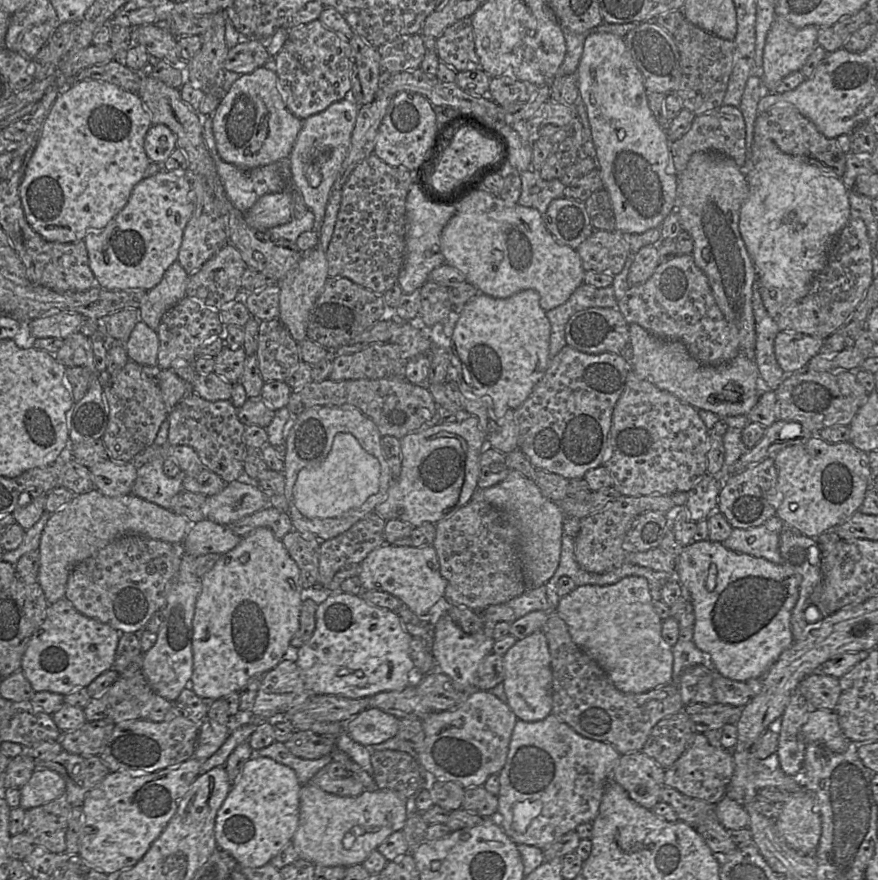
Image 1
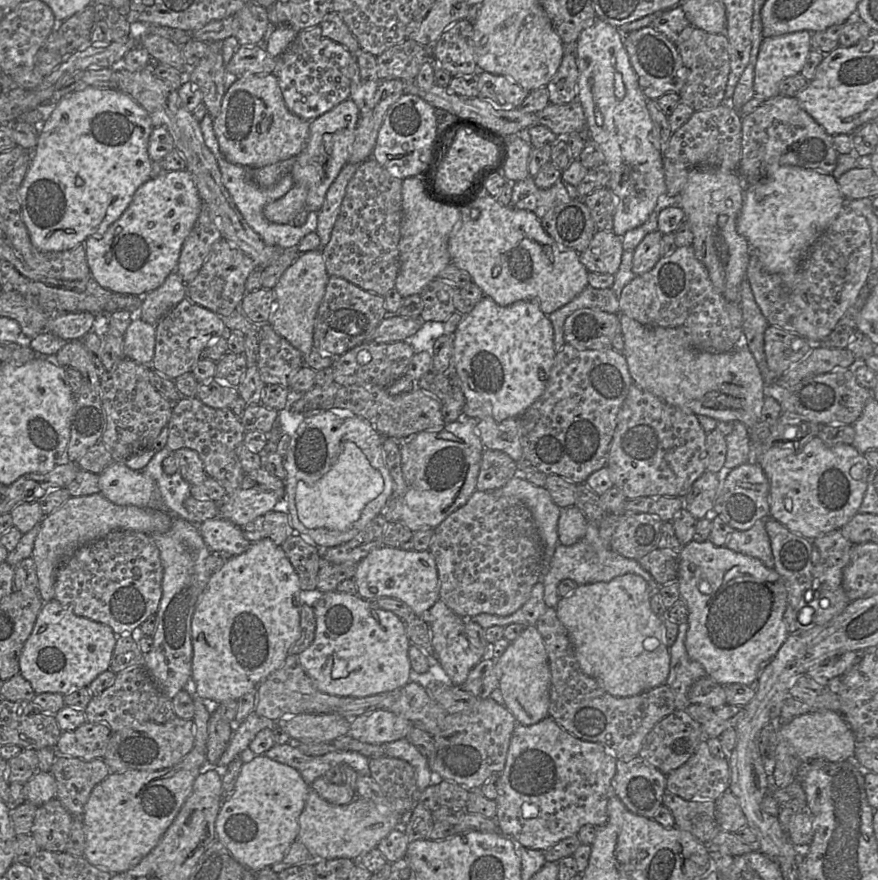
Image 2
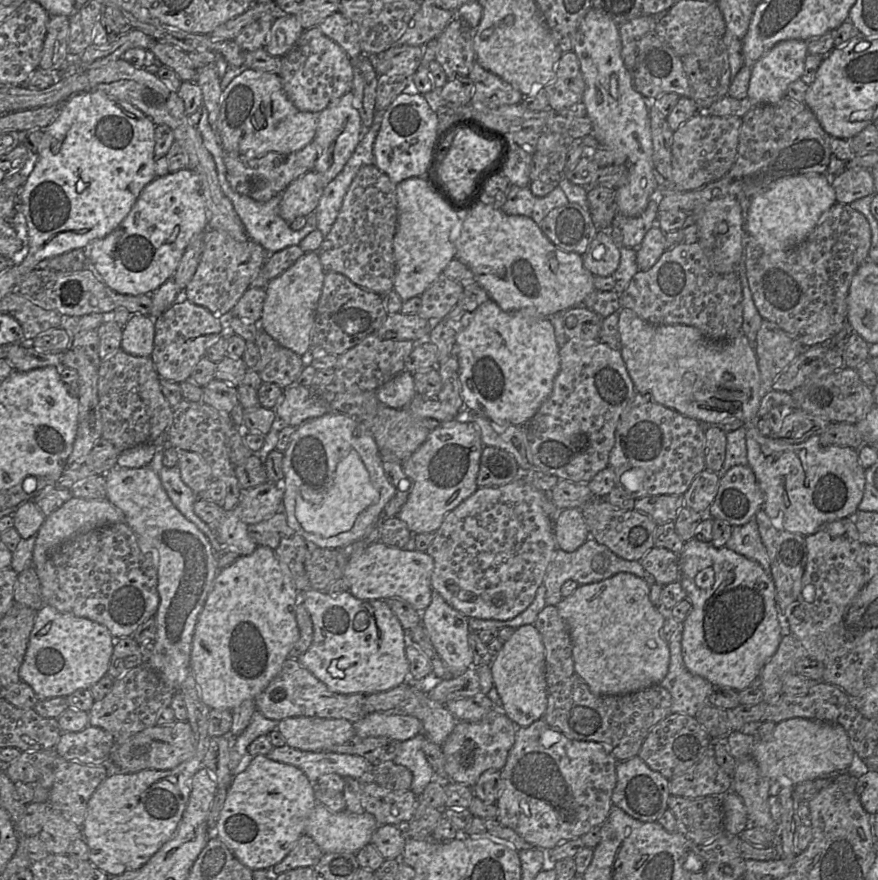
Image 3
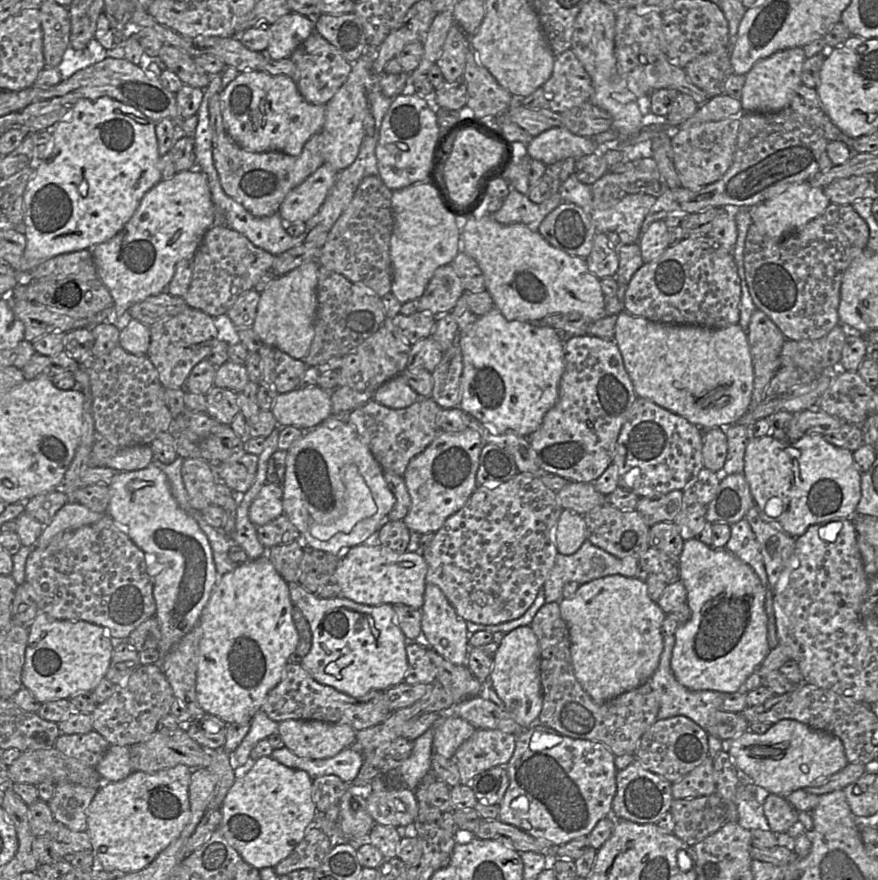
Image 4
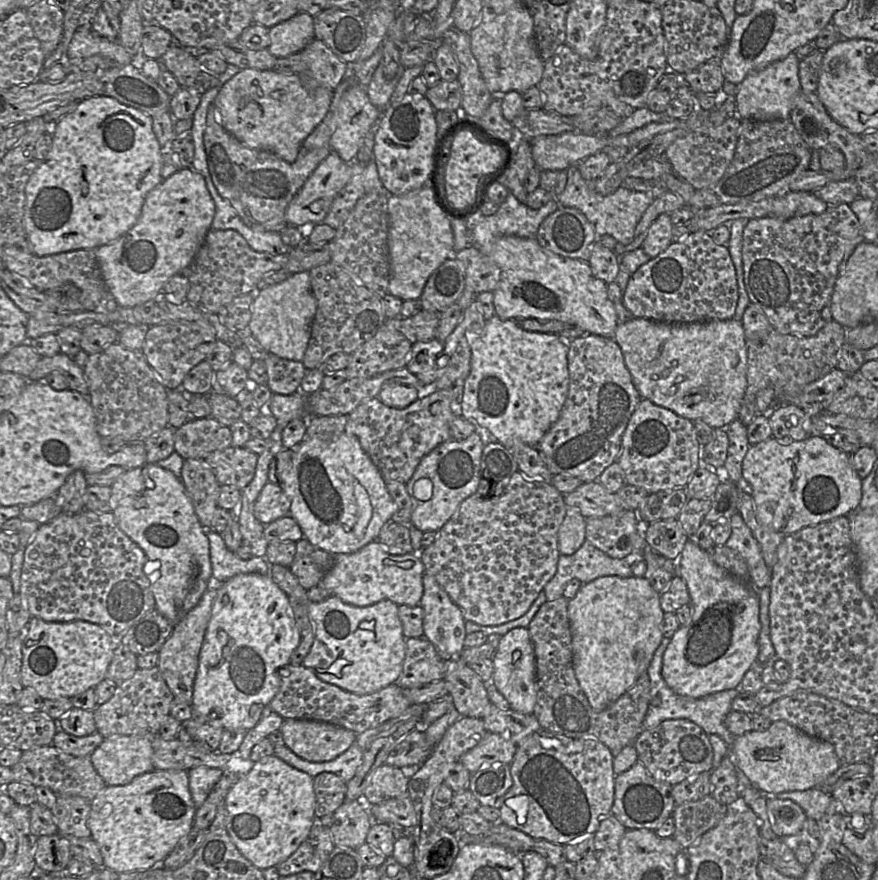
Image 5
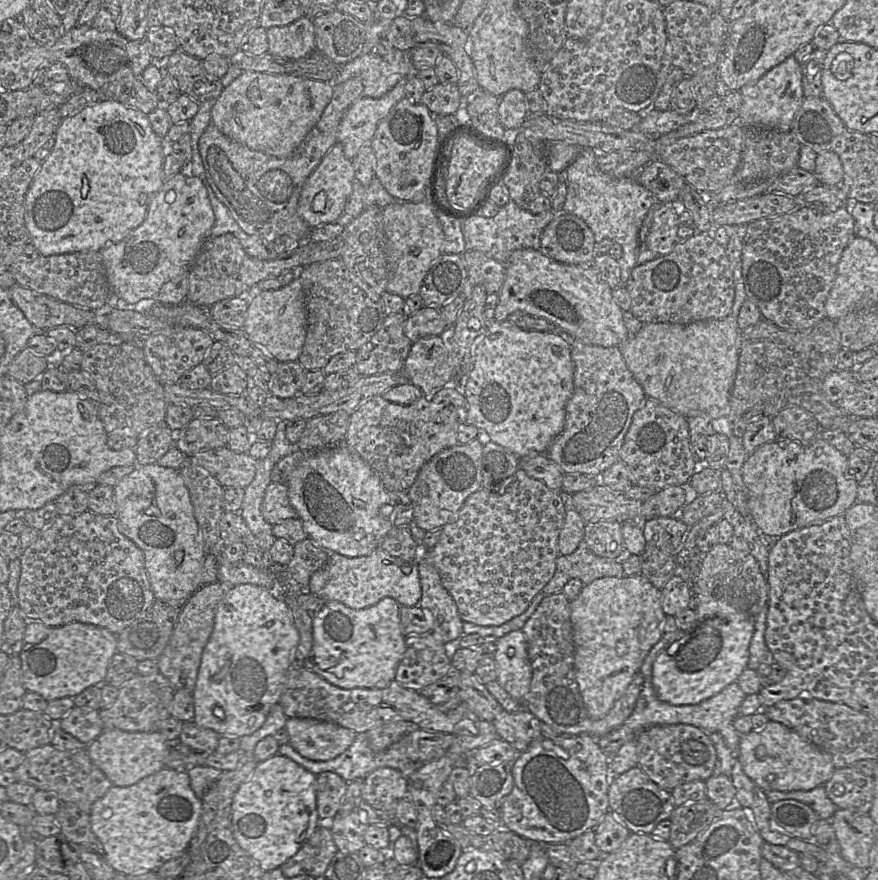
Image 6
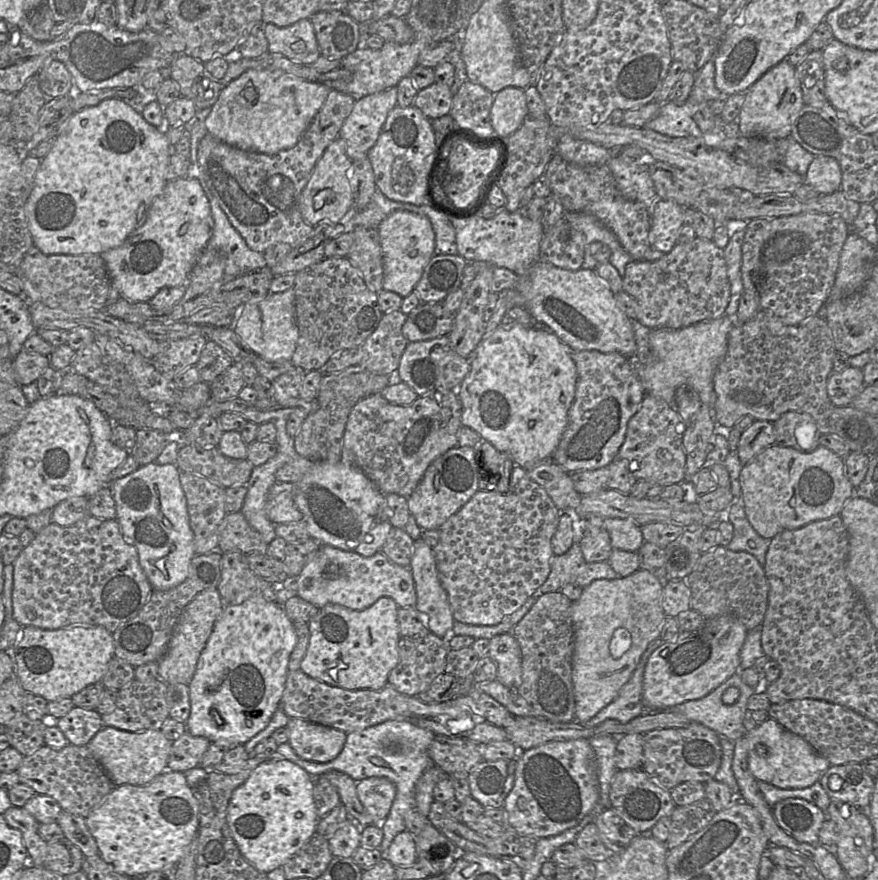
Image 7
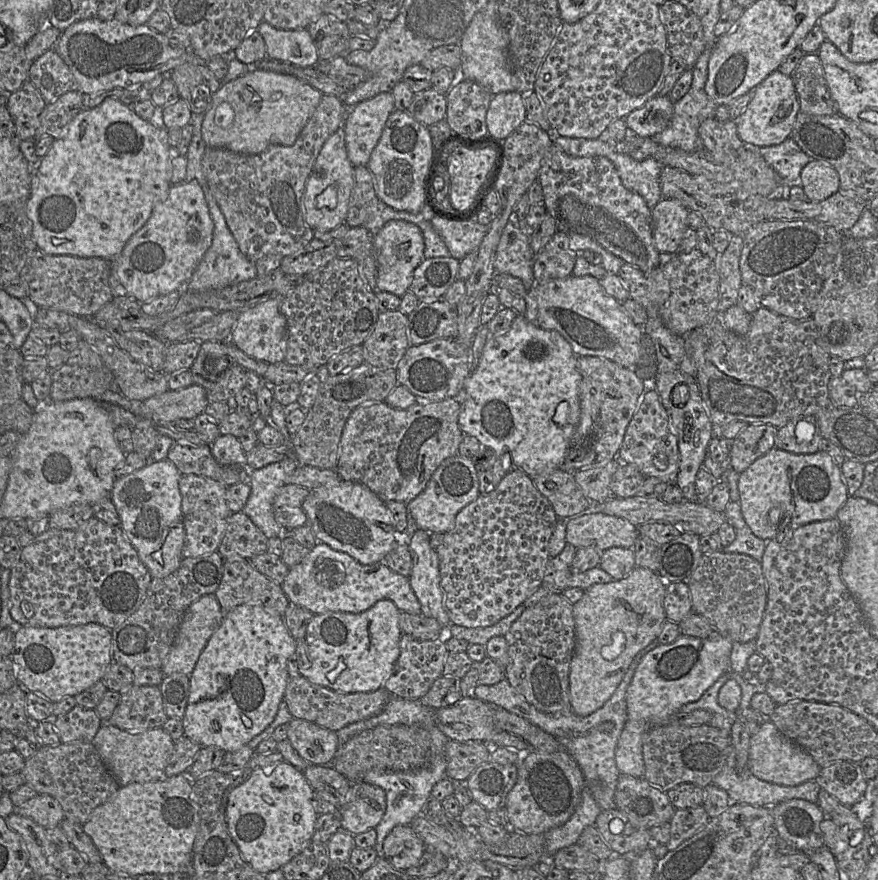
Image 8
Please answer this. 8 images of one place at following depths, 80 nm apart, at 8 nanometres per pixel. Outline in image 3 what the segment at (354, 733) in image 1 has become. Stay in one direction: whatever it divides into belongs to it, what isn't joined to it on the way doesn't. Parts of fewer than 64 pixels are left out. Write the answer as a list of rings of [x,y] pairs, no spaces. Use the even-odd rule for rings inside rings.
[[[373,712],[353,723],[355,733],[360,737],[387,737],[406,741],[422,733],[421,721],[400,712]]]

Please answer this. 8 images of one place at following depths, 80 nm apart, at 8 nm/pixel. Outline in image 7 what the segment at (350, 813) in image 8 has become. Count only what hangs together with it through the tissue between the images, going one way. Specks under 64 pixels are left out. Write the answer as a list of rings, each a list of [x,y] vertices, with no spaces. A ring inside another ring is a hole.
[[[370,777],[356,783],[356,791],[367,815],[372,817],[372,825],[379,825],[388,816],[396,795],[395,785],[385,777]]]

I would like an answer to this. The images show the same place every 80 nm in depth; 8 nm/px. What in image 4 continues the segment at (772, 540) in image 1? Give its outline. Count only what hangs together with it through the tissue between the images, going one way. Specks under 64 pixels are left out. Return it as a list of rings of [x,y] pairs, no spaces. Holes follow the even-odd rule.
[[[743,518],[731,524],[731,536],[725,549],[749,565],[759,577],[761,583],[768,587],[768,575],[764,565],[761,547],[749,524]]]

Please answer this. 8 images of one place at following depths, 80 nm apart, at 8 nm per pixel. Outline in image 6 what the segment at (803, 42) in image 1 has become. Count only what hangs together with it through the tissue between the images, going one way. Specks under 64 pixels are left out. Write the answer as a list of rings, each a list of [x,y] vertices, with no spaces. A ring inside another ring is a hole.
[[[793,55],[771,68],[754,83],[740,89],[742,103],[739,123],[744,127],[764,127],[780,131],[790,131],[795,114],[804,99],[800,63]]]

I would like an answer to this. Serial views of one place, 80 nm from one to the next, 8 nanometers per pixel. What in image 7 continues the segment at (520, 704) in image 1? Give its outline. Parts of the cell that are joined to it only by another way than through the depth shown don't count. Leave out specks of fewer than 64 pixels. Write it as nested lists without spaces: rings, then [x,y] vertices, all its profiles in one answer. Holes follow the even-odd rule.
[[[511,633],[489,639],[489,657],[497,666],[497,680],[510,689],[517,689],[521,682],[521,650]]]

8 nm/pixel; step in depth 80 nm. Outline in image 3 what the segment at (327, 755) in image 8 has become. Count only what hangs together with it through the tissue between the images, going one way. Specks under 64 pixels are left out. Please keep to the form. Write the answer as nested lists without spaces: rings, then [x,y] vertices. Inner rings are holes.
[[[289,717],[279,721],[277,729],[288,746],[309,752],[329,752],[332,746],[343,744],[356,735],[353,723],[343,718]]]

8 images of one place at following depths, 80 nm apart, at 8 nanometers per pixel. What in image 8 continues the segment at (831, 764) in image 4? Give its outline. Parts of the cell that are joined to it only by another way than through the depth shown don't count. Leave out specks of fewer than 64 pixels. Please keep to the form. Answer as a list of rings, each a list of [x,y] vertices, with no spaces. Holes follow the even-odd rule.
[[[768,721],[760,726],[758,733],[751,735],[748,769],[760,780],[783,786],[797,786],[815,780],[821,766],[800,746],[784,736],[771,721]]]

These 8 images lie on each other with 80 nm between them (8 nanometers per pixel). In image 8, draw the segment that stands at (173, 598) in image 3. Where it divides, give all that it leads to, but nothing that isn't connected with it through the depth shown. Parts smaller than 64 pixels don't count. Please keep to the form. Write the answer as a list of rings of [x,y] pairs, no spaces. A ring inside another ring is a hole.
[[[171,460],[150,461],[143,468],[116,478],[111,490],[120,527],[153,578],[170,575],[178,569],[183,559],[185,530],[179,488],[181,477],[182,473]]]

